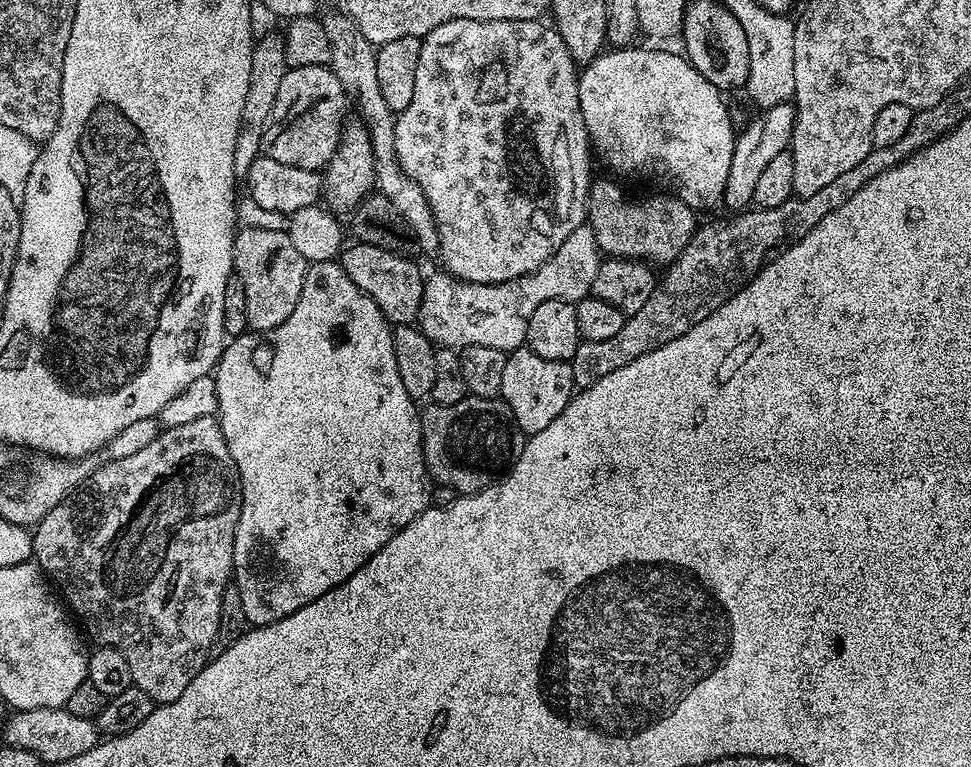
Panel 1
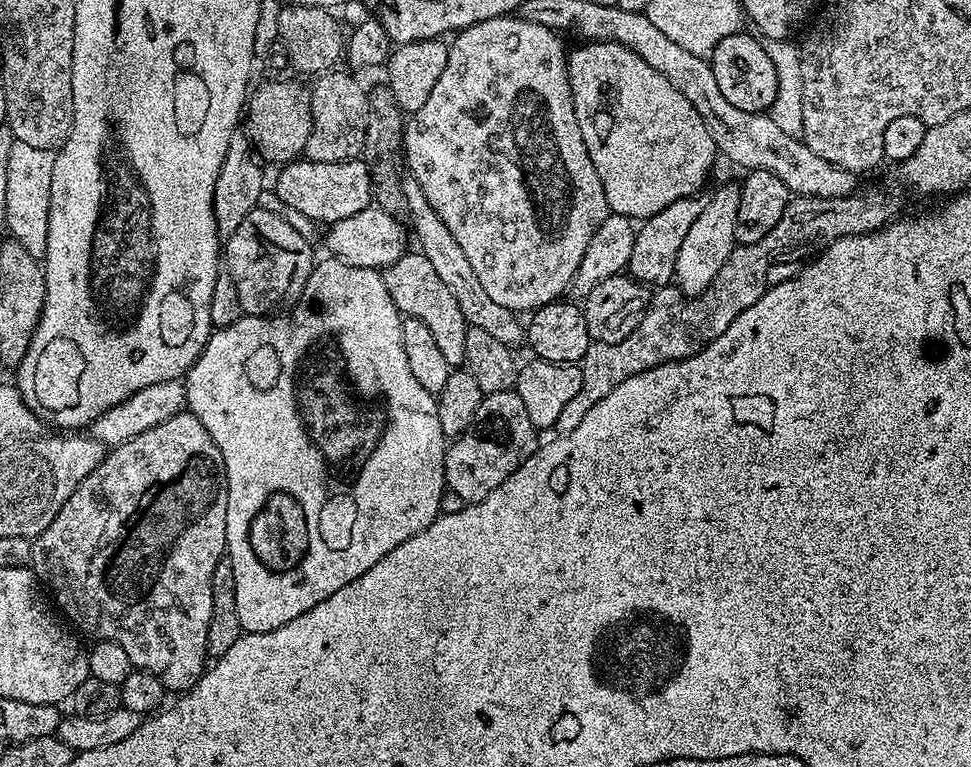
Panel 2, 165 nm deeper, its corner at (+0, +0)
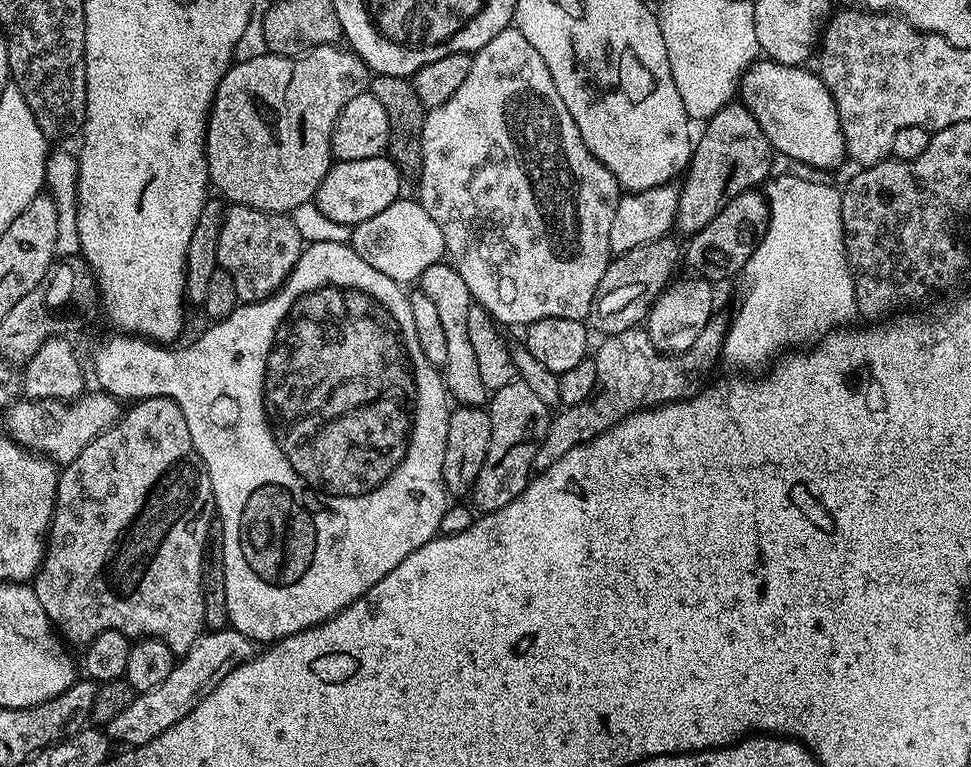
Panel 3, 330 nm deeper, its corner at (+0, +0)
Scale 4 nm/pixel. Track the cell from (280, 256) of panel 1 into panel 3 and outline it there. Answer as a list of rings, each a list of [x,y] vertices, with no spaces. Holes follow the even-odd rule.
[[[233,204],[224,213],[222,230],[218,234],[218,267],[230,274],[234,281],[237,301],[253,304],[273,296],[284,284],[284,280],[294,270],[302,251],[302,241],[295,222],[279,212],[263,212],[250,206]]]

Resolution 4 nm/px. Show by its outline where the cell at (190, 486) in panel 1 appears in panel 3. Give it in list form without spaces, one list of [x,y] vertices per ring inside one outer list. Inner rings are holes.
[[[148,396],[129,408],[112,427],[89,442],[78,458],[63,465],[44,560],[34,577],[34,587],[52,627],[69,645],[88,646],[98,634],[121,632],[129,638],[166,642],[172,655],[179,658],[206,631],[204,566],[216,499],[208,468],[194,450],[186,414],[179,406],[165,396]]]

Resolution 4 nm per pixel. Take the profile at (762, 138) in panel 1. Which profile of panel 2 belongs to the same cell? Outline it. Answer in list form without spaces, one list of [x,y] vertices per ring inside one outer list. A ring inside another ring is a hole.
[[[736,182],[722,185],[712,197],[704,200],[704,209],[702,214],[698,214],[698,222],[690,225],[690,231],[686,233],[686,239],[678,250],[674,284],[685,296],[701,296],[712,285],[722,266],[726,266],[726,258],[730,258],[738,246],[734,226],[738,222],[739,201],[740,184]]]

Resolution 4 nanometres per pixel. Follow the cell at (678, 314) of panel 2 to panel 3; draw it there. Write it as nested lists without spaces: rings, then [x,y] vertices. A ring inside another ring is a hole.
[[[720,314],[713,315],[708,325],[702,330],[702,334],[698,334],[698,342],[694,342],[694,346],[690,346],[690,350],[675,354],[659,352],[652,339],[648,337],[647,331],[640,326],[622,330],[622,334],[604,336],[601,339],[601,344],[597,348],[595,345],[594,348],[598,378],[594,382],[594,390],[590,394],[590,398],[586,402],[567,405],[560,410],[564,412],[557,411],[549,419],[548,433],[536,455],[535,467],[543,470],[554,466],[554,462],[558,462],[558,458],[565,456],[570,450],[574,450],[580,444],[590,442],[595,436],[601,436],[606,430],[613,428],[619,420],[625,420],[629,414],[638,412],[641,408],[654,408],[657,404],[671,404],[674,400],[688,400],[692,396],[696,396],[709,383],[708,375],[711,374],[716,359],[718,361],[721,359],[725,331],[726,320],[723,320]]]

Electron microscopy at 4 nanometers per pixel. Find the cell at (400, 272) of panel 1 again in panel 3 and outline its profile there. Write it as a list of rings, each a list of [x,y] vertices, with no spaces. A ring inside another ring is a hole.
[[[448,262],[431,264],[426,266],[426,270],[422,270],[418,288],[426,294],[426,298],[434,301],[434,307],[438,310],[446,334],[446,358],[448,360],[444,363],[442,375],[449,397],[460,406],[483,405],[489,399],[490,390],[482,382],[478,371],[478,361],[476,361],[474,349],[470,343],[469,315],[474,307],[474,301],[470,290],[466,290],[466,282],[462,282],[462,274],[458,274],[458,270]]]

